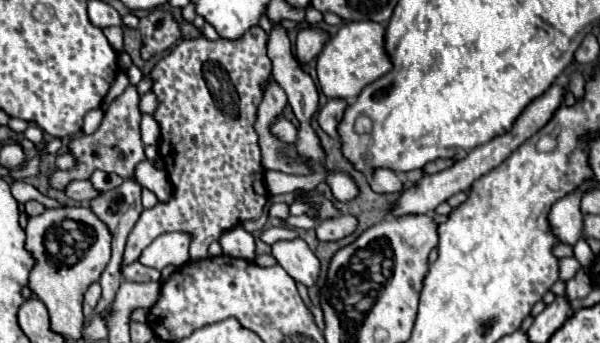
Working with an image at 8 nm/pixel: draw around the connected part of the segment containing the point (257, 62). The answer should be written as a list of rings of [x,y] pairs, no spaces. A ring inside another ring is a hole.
[[[259,26],[249,28],[241,40],[209,40],[201,34],[175,44],[149,72],[149,80],[153,82],[151,92],[157,96],[157,110],[153,112],[153,118],[161,130],[157,148],[173,192],[165,204],[157,202],[153,208],[141,212],[135,228],[129,234],[123,264],[137,260],[157,236],[175,230],[193,234],[191,260],[205,260],[209,258],[209,244],[219,240],[225,230],[247,220],[257,220],[263,214],[263,208],[269,200],[269,190],[265,184],[265,168],[261,164],[259,136],[253,124],[265,94],[265,84],[271,78],[271,62],[265,52],[265,42],[267,32]]]

